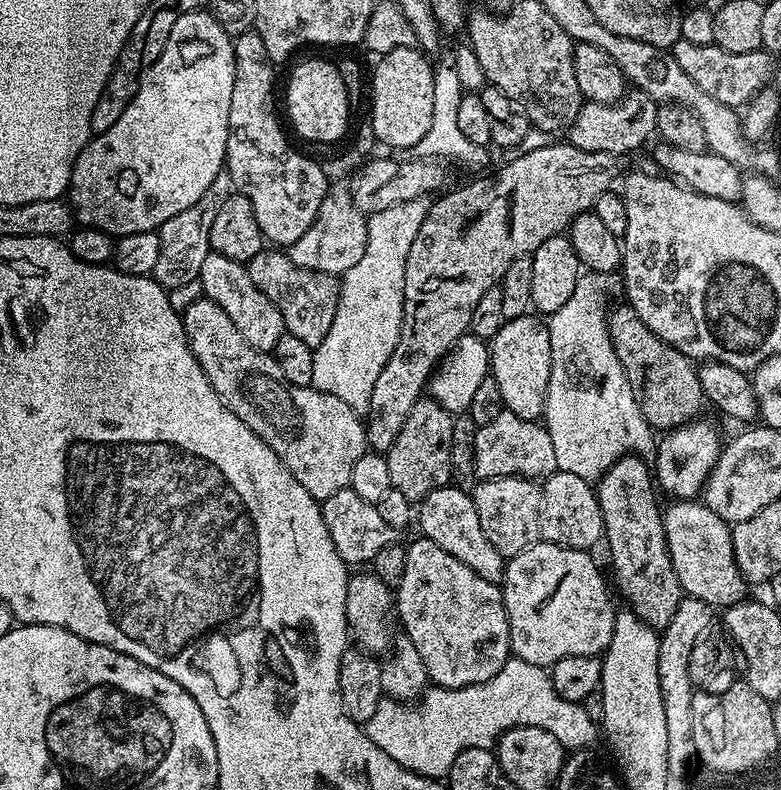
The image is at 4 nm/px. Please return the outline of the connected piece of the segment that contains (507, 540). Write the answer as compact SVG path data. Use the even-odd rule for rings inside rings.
M496 476L492 480L482 480L479 481L475 485L476 489L471 489L470 495L472 497L472 501L474 502L474 506L478 510L478 522L482 522L482 530L486 534L486 538L490 538L490 542L494 546L494 550L498 550L498 554L505 558L511 558L513 556L517 556L518 554L522 554L522 550L526 550L529 548L531 544L539 544L541 543L540 538L540 493L541 489L537 487L535 483L531 480L524 480L520 476Z

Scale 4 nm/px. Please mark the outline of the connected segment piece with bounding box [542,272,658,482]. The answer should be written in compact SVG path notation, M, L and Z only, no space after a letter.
M588 272L581 275L580 281L574 286L574 294L570 294L570 299L558 311L551 313L546 320L548 333L550 334L550 382L548 383L546 398L544 399L542 423L548 429L550 442L554 442L554 458L556 459L557 469L566 474L578 474L578 478L589 482L599 480L602 474L606 474L606 470L610 470L610 466L614 466L614 462L618 462L624 456L631 454L641 458L651 457L658 443L657 437L654 435L654 429L646 422L646 418L634 398L634 390L630 390L630 382L626 378L626 370L622 370L622 362L618 362L618 354L614 354L614 346L608 333L608 314L610 311L610 303L608 304L608 280L609 277L603 272Z

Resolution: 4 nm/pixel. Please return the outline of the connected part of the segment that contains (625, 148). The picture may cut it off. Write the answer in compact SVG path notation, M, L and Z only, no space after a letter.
M639 90L625 91L617 104L590 104L585 102L578 110L578 118L566 130L567 143L578 150L594 154L610 154L624 158L627 152L640 148L656 132L657 101Z

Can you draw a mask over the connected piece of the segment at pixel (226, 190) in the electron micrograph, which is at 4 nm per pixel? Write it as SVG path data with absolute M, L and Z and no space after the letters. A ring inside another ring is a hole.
M226 170L210 182L210 190L197 204L190 206L190 210L182 210L182 214L174 214L160 229L160 253L158 262L154 266L152 276L166 290L172 288L184 288L187 284L195 285L200 278L202 262L206 262L209 252L212 251L210 246L210 225L213 224L219 208L226 203L226 198L234 195L232 179Z

